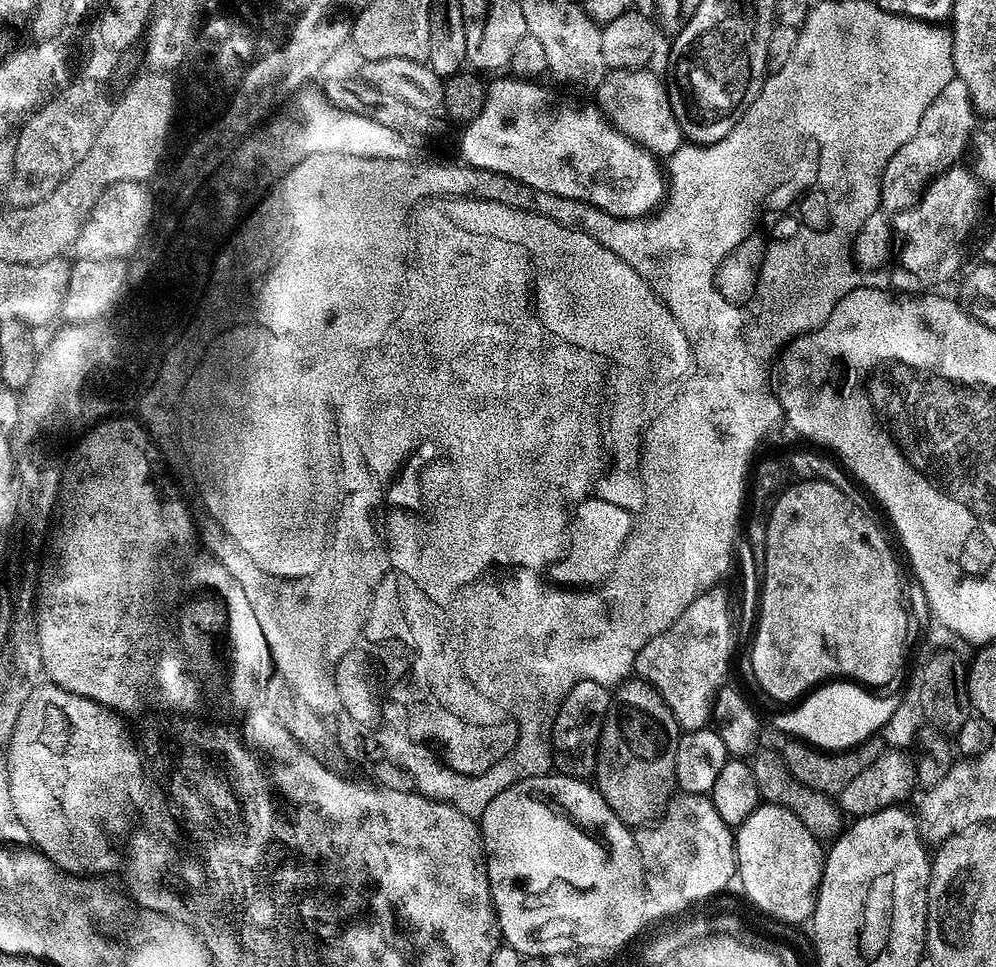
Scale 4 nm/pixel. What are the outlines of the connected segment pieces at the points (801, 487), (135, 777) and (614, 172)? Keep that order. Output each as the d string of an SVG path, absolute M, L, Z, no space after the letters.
M801 480L790 484L775 497L766 516L766 570L762 591L759 593L758 619L751 637L752 672L756 675L761 690L770 699L792 700L788 702L799 701L805 694L833 678L847 678L864 686L888 684L899 674L900 667L904 664L904 647L908 644L908 612L904 609L904 592L900 589L900 568L896 565L879 526L855 504L852 496L842 494L842 490L830 486L830 482L825 480Z
M51 682L40 683L18 710L12 737L6 745L6 799L18 822L26 828L28 840L64 872L100 876L108 874L104 872L115 866L117 869L121 861L121 853L116 853L116 843L120 839L121 843L129 835L134 817L146 796L144 758L133 733L132 736L128 733L124 720L121 713L112 711L104 704L59 688Z
M507 78L508 80L496 80L487 85L487 96L485 98L485 105L482 106L482 112L478 114L475 121L468 124L463 129L464 137L460 140L460 152L464 155L463 163L470 168L485 168L488 172L497 172L503 176L509 176L512 180L516 180L519 184L530 186L534 190L542 190L549 192L555 196L562 198L570 198L571 200L580 200L583 204L594 206L598 210L602 210L617 218L631 218L634 216L645 216L651 210L657 209L660 204L662 190L662 180L660 172L656 169L658 164L657 157L653 156L651 152L641 148L639 144L635 144L633 140L628 140L623 134L613 128L611 124L605 120L600 113L599 108L595 103L588 102L585 108L579 108L576 104L568 104L565 108L560 108L560 104L556 101L556 96L552 92L547 92L543 88L543 83L529 82L519 78Z

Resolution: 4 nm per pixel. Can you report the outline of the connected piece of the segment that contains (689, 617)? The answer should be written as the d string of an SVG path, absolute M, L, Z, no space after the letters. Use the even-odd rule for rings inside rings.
M717 586L694 598L694 602L690 602L690 606L682 610L679 618L665 632L650 638L650 642L646 642L646 646L642 646L642 650L638 650L636 655L635 675L647 684L652 684L658 690L658 694L662 694L666 706L670 706L674 718L686 732L705 727L713 719L716 698L720 694L720 689L725 687L727 680L724 679L727 678L728 667L732 664L734 612L728 609L728 596L722 589L723 587Z

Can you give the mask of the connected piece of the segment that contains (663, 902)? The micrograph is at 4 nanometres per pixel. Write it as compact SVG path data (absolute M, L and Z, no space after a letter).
M689 792L673 795L655 823L635 829L634 841L638 854L643 854L648 864L650 890L654 900L660 902L662 914L678 910L698 896L711 898L722 884L728 885L735 879L738 872L734 830L722 822L722 814L714 810L714 802L707 795Z

